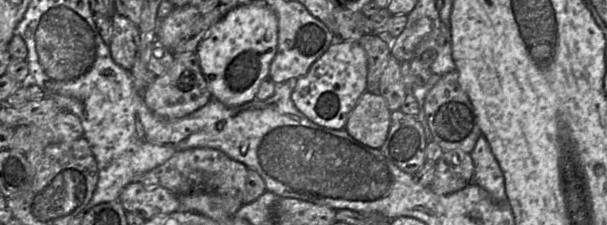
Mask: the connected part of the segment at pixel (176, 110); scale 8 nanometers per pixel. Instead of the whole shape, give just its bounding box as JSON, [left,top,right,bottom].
[144,52,212,119]

